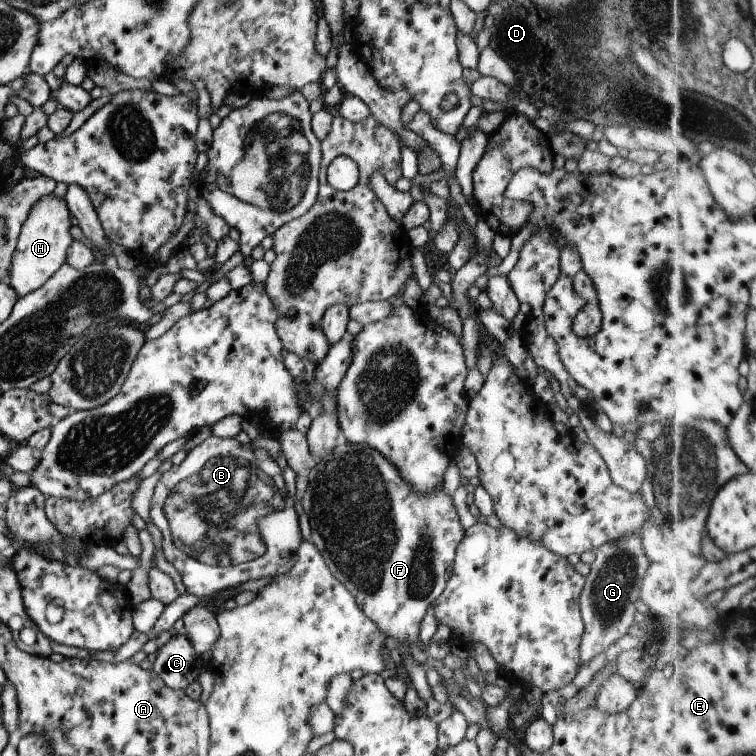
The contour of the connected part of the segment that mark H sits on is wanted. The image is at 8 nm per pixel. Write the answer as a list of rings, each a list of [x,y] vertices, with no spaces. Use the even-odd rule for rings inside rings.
[[[53,194],[39,198],[31,206],[16,239],[6,275],[17,299],[40,288],[65,263],[67,248],[73,240],[69,233],[69,216],[64,200]]]

